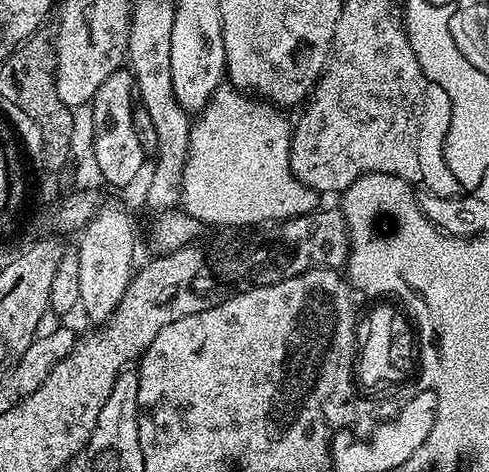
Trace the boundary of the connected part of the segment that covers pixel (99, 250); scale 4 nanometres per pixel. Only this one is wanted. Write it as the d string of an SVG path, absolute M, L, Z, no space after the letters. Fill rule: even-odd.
M101 206L100 209L96 212L95 218L84 227L84 229L79 233L78 239L80 239L80 245L75 245L74 251L78 256L78 265L79 265L79 285L81 287L81 296L79 307L84 310L85 314L93 320L93 325L100 326L105 322L112 319L112 313L116 311L118 302L122 302L122 294L126 294L126 286L130 286L134 275L134 263L132 264L132 259L136 256L136 228L132 225L132 216L124 208L108 208L108 206Z

